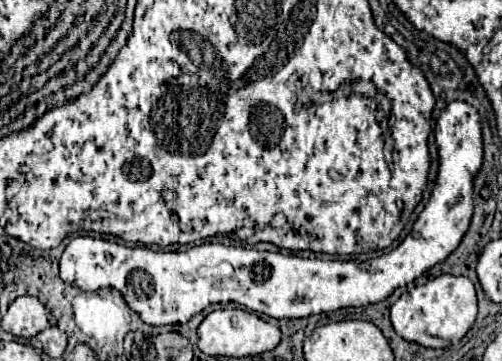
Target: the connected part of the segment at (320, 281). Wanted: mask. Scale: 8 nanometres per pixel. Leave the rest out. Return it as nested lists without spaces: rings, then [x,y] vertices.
[[[455,100],[439,116],[435,126],[435,138],[439,146],[439,174],[433,188],[433,194],[417,218],[411,234],[391,252],[369,258],[369,260],[321,260],[321,258],[299,258],[281,252],[259,252],[239,246],[225,244],[201,244],[191,246],[183,252],[153,252],[139,246],[121,246],[103,238],[77,236],[73,238],[65,252],[59,258],[59,276],[63,282],[77,286],[81,290],[99,290],[115,288],[121,292],[131,310],[135,310],[145,324],[163,326],[163,324],[187,324],[191,316],[205,310],[209,304],[217,302],[237,302],[249,310],[261,312],[269,318],[303,318],[311,314],[321,314],[345,306],[367,306],[385,300],[393,294],[395,288],[407,286],[415,278],[423,276],[429,268],[443,262],[463,240],[471,216],[473,216],[473,180],[483,164],[483,136],[481,136],[481,118],[475,106]]]

